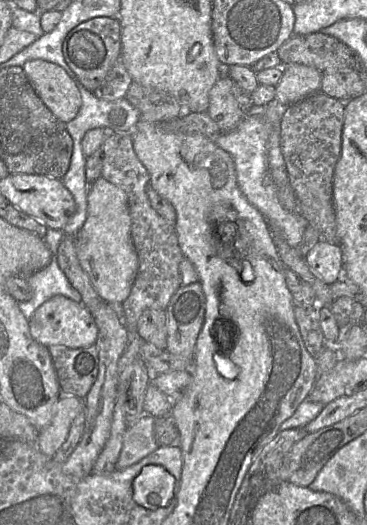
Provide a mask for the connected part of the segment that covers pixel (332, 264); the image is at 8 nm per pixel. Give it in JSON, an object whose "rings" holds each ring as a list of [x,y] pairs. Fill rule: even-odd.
{"rings":[[[320,239],[304,255],[308,266],[326,284],[343,277],[342,249],[337,242]]]}

